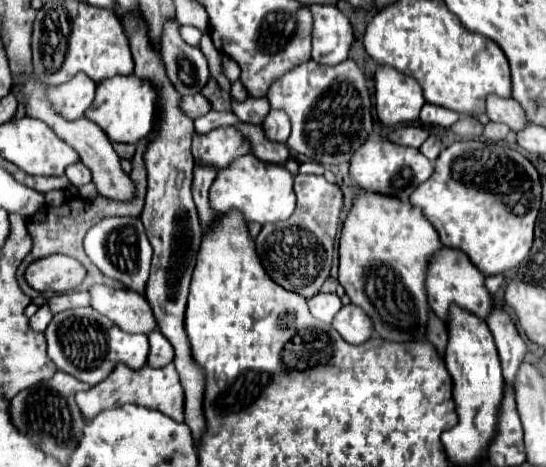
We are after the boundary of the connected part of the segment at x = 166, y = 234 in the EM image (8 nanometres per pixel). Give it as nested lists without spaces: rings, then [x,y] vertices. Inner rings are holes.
[[[142,16],[136,18],[122,18],[124,30],[130,38],[132,56],[136,62],[134,74],[140,78],[148,78],[152,84],[160,86],[162,104],[164,104],[164,120],[158,136],[152,140],[152,144],[146,148],[144,164],[148,170],[148,192],[146,192],[146,206],[140,214],[140,220],[146,228],[148,240],[154,248],[152,258],[152,270],[146,284],[146,300],[154,310],[158,330],[168,338],[168,342],[174,346],[174,366],[180,374],[180,382],[186,394],[184,414],[186,424],[192,430],[194,440],[198,442],[200,434],[204,432],[204,416],[202,416],[202,394],[204,394],[204,372],[192,362],[190,356],[190,344],[184,330],[184,310],[186,310],[186,298],[188,298],[188,286],[190,276],[196,264],[196,256],[202,244],[202,228],[198,222],[196,206],[192,200],[192,178],[194,178],[194,158],[190,154],[190,142],[192,142],[192,120],[182,114],[178,108],[180,94],[174,90],[174,86],[168,82],[164,64],[160,62],[160,56],[152,50],[148,36],[146,36],[146,24]]]

